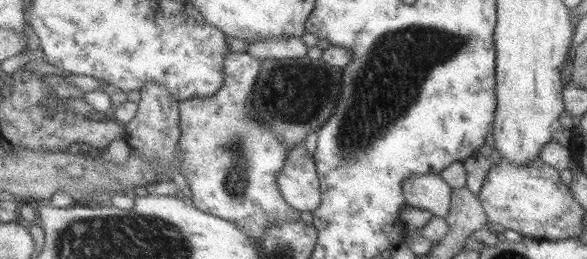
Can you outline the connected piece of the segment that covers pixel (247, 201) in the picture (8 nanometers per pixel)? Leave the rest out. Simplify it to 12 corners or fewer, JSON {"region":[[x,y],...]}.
{"region":[[228,51],[180,103],[192,204],[263,242],[301,219],[290,149],[251,111],[262,62]]}

